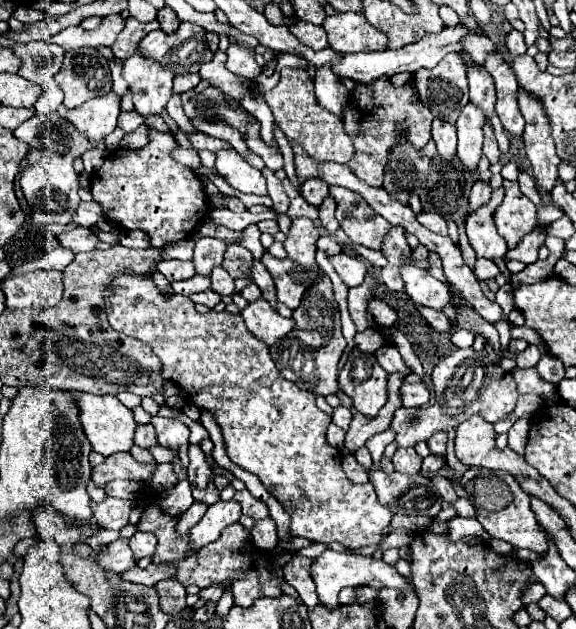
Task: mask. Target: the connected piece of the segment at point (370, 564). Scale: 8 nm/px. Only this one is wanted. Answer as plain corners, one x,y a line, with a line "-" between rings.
325,550
319,558
313,560
311,566
311,576
317,584
317,596
319,596
319,604
325,606
327,610
335,610
339,608
339,590
345,586
365,586
371,580
379,580
381,584
385,584
387,588
397,588
397,590
409,590
413,592
415,586
411,580
407,580
405,576
401,576
393,566
389,566
383,560
375,560
375,558
365,558
359,554
343,554
343,552
333,552
333,550

